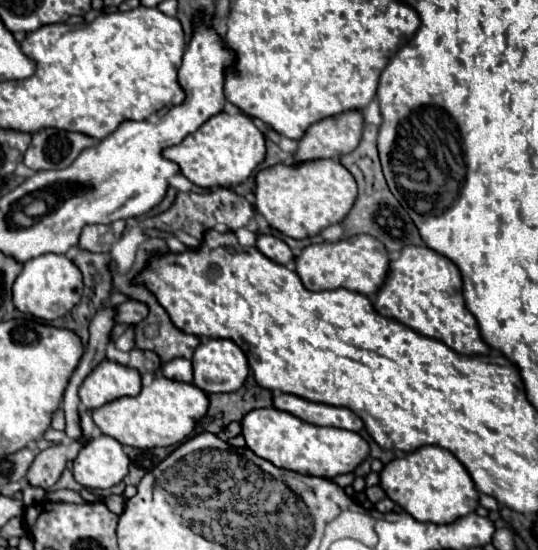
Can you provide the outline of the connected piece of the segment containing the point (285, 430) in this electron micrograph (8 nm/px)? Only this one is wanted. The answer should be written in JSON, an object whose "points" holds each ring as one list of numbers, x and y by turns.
{"points":[[276,408,252,410,240,424,246,446,256,456,272,462,278,468,288,468,300,474,334,478,338,474,352,472,362,460,368,458,368,442,360,434,334,426,314,426]]}

